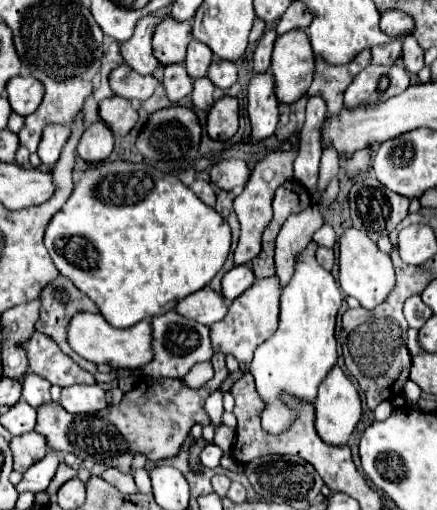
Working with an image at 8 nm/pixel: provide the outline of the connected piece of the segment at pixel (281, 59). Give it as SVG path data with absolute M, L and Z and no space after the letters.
M303 30L277 36L271 72L275 80L275 96L279 102L293 104L305 96L313 80L313 50Z

